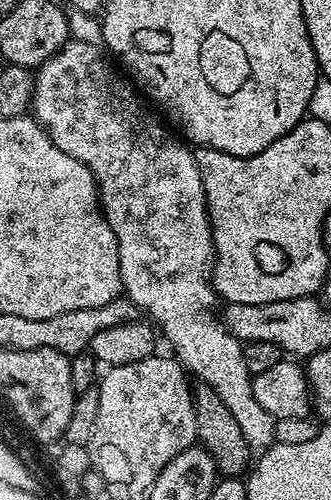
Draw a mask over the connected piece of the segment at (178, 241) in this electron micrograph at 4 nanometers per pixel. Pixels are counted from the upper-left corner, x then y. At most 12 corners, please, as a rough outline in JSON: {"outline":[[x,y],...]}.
{"outline":[[97,45],[35,73],[31,111],[94,174],[123,295],[253,450],[277,419],[211,312],[193,149]]}

